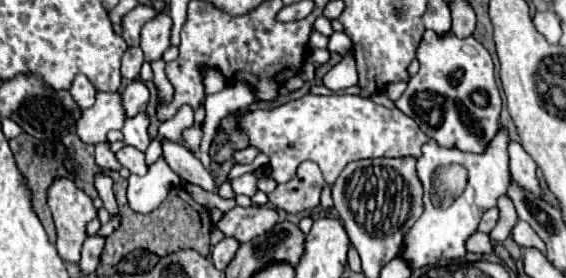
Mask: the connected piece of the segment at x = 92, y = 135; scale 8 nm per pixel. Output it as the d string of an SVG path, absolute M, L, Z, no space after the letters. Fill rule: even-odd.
M97 93L97 101L91 109L81 113L75 133L87 145L99 145L107 141L111 129L121 129L125 123L123 105L119 93Z

